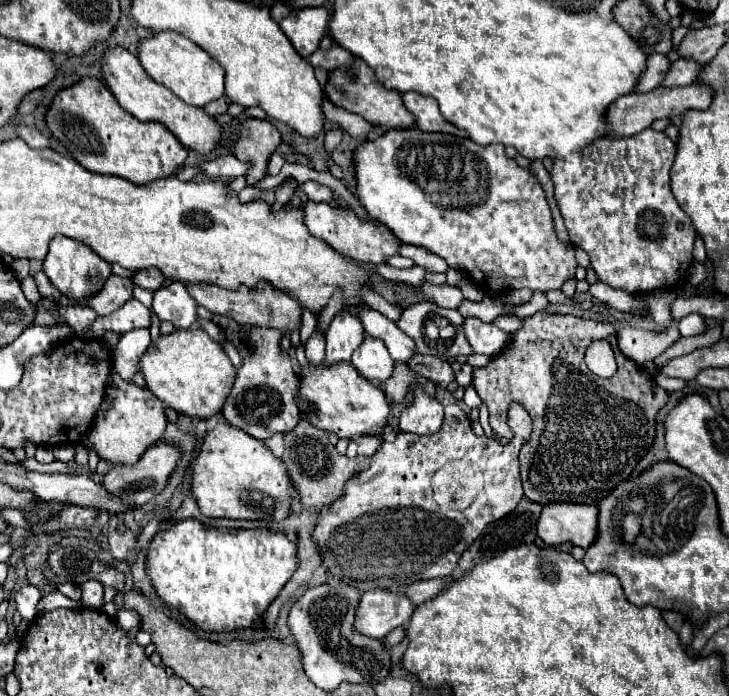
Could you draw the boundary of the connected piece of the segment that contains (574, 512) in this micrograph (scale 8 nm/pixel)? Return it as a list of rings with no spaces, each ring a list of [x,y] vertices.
[[[544,506],[538,520],[538,536],[548,546],[572,542],[574,546],[590,548],[598,534],[596,506]]]

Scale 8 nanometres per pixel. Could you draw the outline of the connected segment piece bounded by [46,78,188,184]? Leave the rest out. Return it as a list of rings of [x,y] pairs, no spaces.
[[[82,78],[78,84],[62,90],[54,98],[46,122],[50,132],[86,170],[122,176],[132,184],[148,184],[174,176],[188,158],[188,150],[166,126],[140,122],[124,112],[108,86],[98,78]]]

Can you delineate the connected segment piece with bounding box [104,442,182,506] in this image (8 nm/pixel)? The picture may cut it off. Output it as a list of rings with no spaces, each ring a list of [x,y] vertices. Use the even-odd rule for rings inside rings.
[[[160,442],[160,444],[152,446],[144,454],[144,458],[140,458],[140,462],[112,466],[112,470],[104,476],[104,486],[112,494],[120,494],[120,498],[132,498],[132,502],[136,502],[136,506],[142,506],[142,504],[150,502],[156,494],[160,494],[166,488],[172,472],[176,470],[176,464],[180,460],[180,454],[182,454],[182,450],[178,446]]]

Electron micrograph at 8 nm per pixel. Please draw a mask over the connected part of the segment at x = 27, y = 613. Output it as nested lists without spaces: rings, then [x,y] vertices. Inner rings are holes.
[[[26,584],[16,592],[16,608],[24,620],[32,620],[36,616],[36,604],[40,596],[42,592],[32,584]]]

